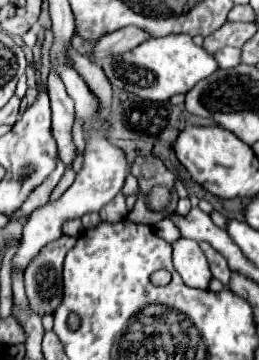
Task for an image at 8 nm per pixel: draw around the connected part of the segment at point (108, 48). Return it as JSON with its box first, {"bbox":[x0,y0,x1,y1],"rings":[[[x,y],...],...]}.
{"bbox":[92,26,152,62],"rings":[[[126,26],[126,28],[120,28],[116,32],[108,32],[94,46],[92,60],[98,62],[108,54],[122,54],[122,52],[146,42],[148,38],[152,38],[152,36],[146,34],[146,30],[142,30],[138,26]]]}

